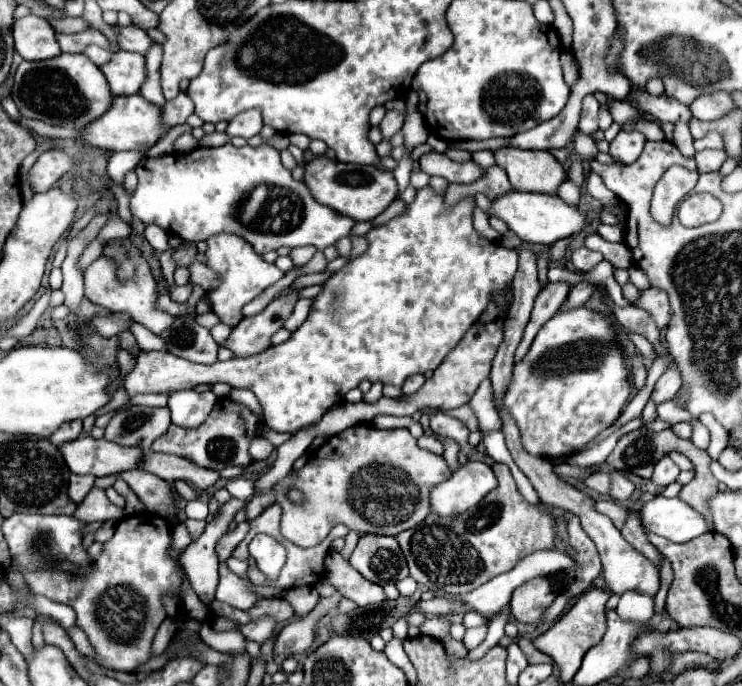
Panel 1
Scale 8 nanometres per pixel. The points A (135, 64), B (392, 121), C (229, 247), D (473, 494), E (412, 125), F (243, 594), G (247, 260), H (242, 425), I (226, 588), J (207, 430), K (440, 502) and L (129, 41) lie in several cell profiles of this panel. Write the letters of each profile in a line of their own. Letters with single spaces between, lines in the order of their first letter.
A
B
C G
D K
E
F I
H J
L

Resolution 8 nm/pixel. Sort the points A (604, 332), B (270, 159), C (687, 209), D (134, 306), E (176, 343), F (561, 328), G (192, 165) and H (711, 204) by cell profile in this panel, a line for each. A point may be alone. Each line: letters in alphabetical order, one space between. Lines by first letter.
A F
B G
C H
D
E

